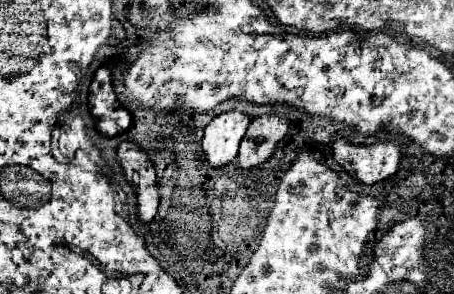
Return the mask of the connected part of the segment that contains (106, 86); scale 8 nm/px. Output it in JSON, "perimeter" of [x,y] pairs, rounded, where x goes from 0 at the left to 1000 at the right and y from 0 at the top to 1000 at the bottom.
{"perimeter":[[[222,228],[196,296],[196,371],[209,398],[209,439],[231,466],[253,466],[284,439],[289,384],[258,344],[240,228]]]}

